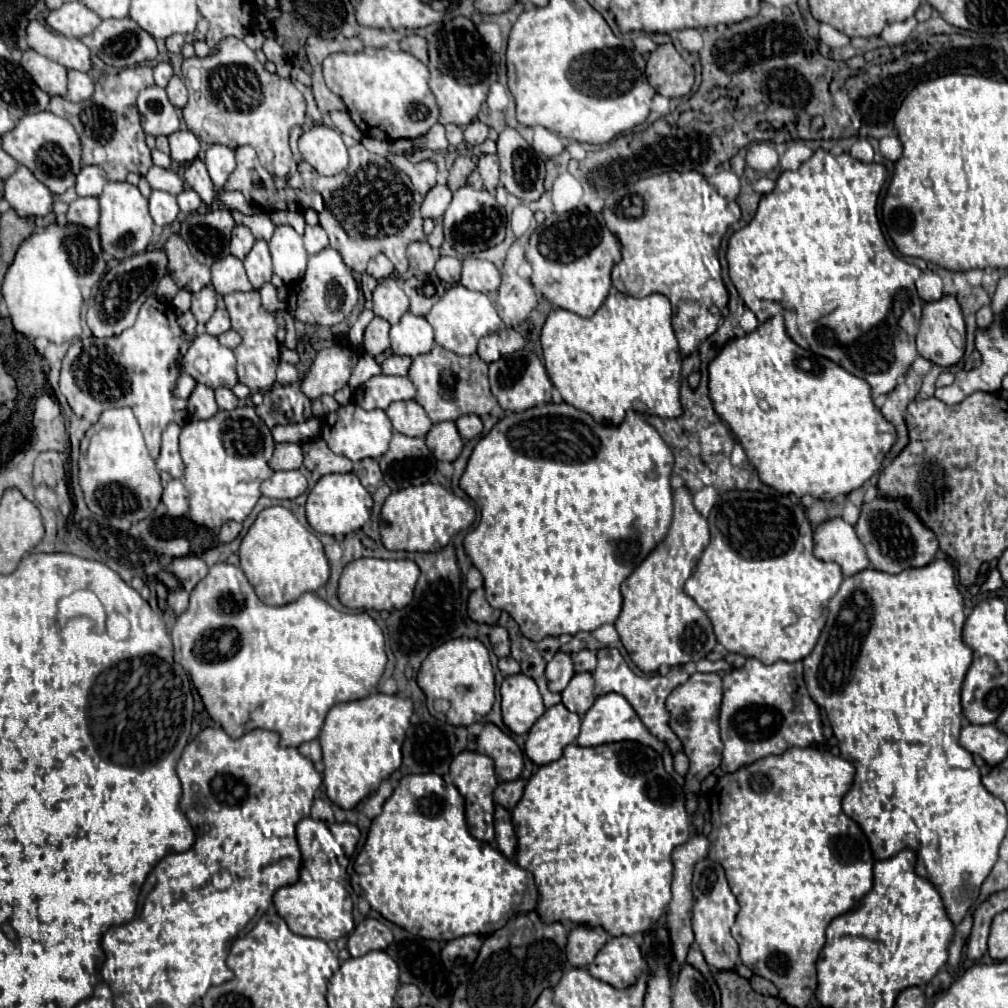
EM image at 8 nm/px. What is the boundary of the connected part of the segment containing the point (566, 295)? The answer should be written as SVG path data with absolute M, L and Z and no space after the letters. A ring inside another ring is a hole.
M587 208L583 210L573 210L567 214L557 214L549 220L543 222L539 230L531 234L529 246L527 246L527 262L533 268L531 274L531 284L557 308L575 312L583 318L593 316L601 304L605 302L609 290L611 290L611 268L621 262L621 244L617 238L607 230L601 214L593 214Z

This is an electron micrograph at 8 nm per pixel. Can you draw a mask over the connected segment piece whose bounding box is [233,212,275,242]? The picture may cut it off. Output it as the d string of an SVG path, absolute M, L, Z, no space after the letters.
M233 212L233 218L235 218L237 224L245 224L247 228L251 228L251 232L253 232L253 236L255 236L257 240L269 242L271 236L273 236L273 232L275 232L275 226L273 226L271 220L269 220L267 216L263 216L263 214L259 214L257 218L251 218L251 216L243 216L241 212Z

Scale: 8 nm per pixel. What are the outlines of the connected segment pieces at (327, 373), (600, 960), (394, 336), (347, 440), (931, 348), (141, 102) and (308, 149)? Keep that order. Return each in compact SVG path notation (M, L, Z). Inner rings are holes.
M333 344L317 352L309 372L301 380L301 392L309 400L317 400L325 394L335 394L347 386L349 376L355 368L357 354L349 346Z
M631 936L609 938L609 942L589 964L591 976L611 984L613 988L629 988L637 982L645 966L639 946Z
M411 312L403 314L399 324L391 326L391 350L393 354L403 354L417 358L433 348L433 328L423 316Z
M347 404L341 406L335 412L335 422L329 426L327 420L327 432L325 432L325 440L329 444L329 448L335 454L343 454L347 456L351 462L359 462L363 458L379 458L387 452L389 448L389 440L393 436L391 430L391 420L387 418L387 414L383 410L363 410L357 404Z
M945 294L941 300L927 302L923 306L921 328L917 334L917 352L927 358L929 362L949 368L957 364L965 354L965 320L961 312L961 304L957 304L955 296Z
M149 86L139 92L137 108L141 114L141 126L149 136L169 136L179 130L177 108L169 102L165 88Z
M323 124L301 134L299 152L321 176L335 176L349 166L347 146L343 144L339 130Z

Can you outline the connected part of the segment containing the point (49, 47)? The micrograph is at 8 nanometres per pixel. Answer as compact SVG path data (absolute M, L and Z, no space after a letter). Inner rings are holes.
M31 22L27 26L27 42L35 52L69 70L89 72L93 68L93 56L79 38L65 38L39 22Z

